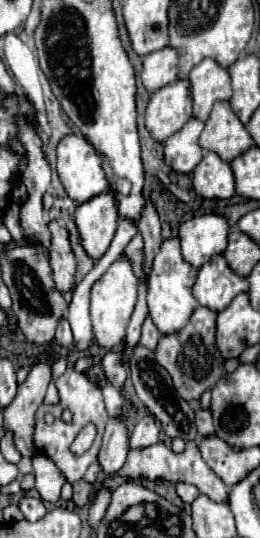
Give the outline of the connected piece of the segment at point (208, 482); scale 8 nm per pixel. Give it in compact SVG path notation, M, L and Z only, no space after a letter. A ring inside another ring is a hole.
M158 442L146 448L138 448L138 450L130 450L126 464L122 466L122 470L118 472L124 478L130 480L168 480L168 482L188 482L194 484L202 494L206 494L208 498L212 498L214 502L226 502L228 500L228 486L208 468L208 464L202 460L200 450L194 442L186 442L186 448L178 454L172 448L168 448L166 444Z

